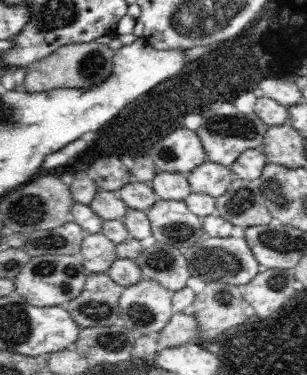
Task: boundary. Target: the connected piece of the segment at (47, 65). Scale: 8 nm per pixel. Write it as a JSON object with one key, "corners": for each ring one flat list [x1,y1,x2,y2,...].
{"corners":[[96,41,60,46,54,53,28,66,23,90,29,93,47,92,56,88,93,89,113,74,116,52]]}

